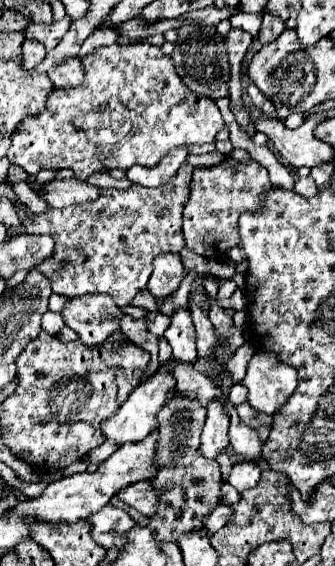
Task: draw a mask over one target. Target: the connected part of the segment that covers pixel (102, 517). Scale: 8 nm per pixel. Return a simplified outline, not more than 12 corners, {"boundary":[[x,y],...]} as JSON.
{"boundary":[[114,505],[90,515],[92,537],[106,549],[126,545],[112,531],[130,531],[134,521]]}

